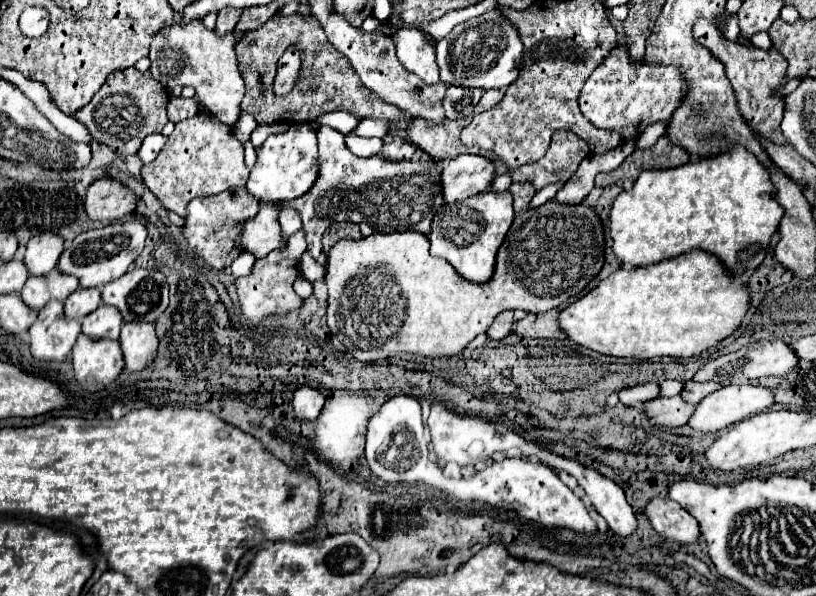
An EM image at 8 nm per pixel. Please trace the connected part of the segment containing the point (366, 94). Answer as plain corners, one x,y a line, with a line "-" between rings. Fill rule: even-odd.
291,14
291,16
273,16
257,30
245,32
245,36
237,42
237,60
241,64
241,76
245,80
245,96
241,100
241,110
251,114
261,124
307,124
321,114
345,110
355,114
357,118
387,118
391,122
393,136
405,136
405,112
397,106
381,100
377,94
369,92
349,60
341,56
327,40
325,32
321,32
321,24
311,14
-
289,46
301,50
301,70
299,80
293,86
293,92
287,96
273,94
273,80
277,72
277,64

